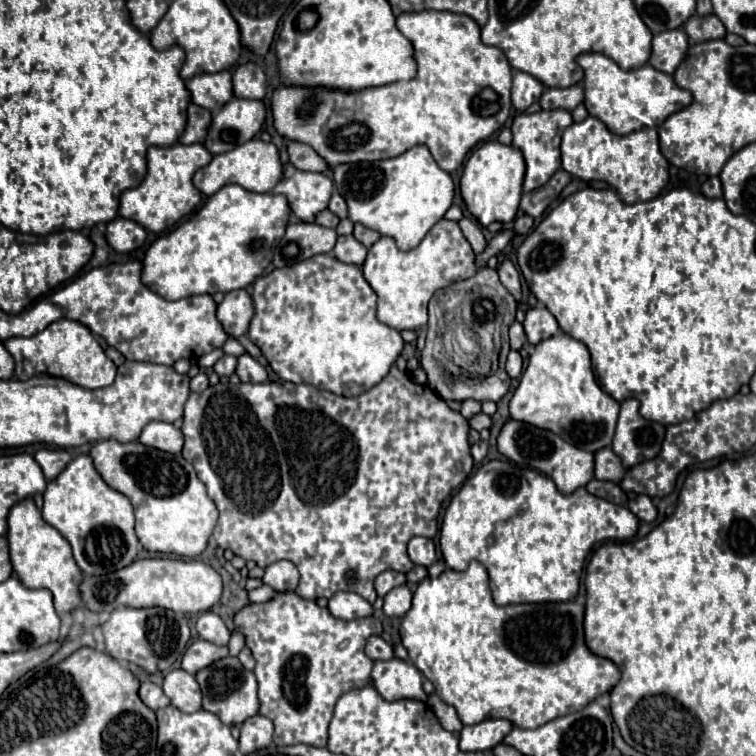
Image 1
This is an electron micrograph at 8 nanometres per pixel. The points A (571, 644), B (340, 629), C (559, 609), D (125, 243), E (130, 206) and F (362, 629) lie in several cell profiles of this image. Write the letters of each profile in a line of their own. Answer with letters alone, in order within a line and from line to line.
A C
B F
D
E

